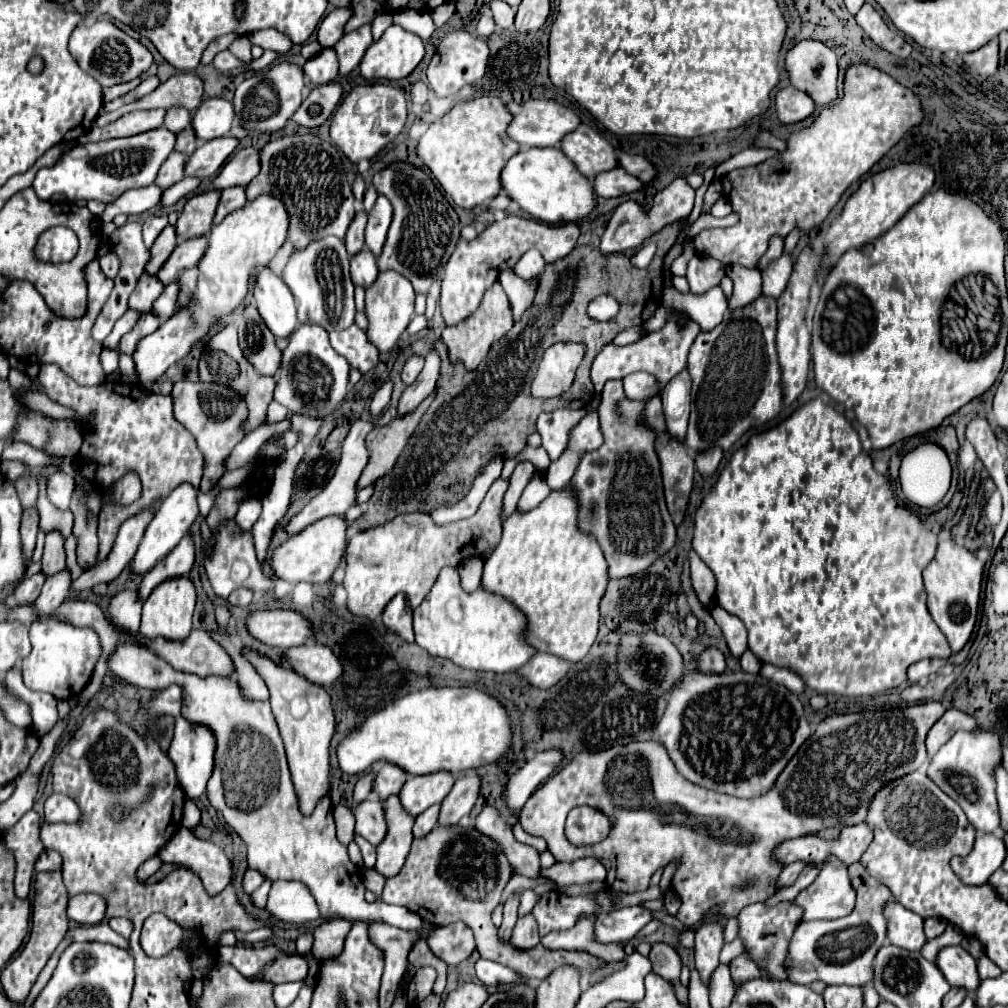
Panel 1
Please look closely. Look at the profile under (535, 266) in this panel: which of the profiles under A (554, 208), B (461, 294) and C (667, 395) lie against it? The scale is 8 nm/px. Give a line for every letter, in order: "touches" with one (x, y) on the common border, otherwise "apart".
A: apart
B: touches (527, 251)
C: apart

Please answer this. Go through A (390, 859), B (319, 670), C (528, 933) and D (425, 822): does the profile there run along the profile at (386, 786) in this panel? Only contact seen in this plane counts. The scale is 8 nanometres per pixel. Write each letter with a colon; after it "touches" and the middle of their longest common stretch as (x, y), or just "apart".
A: touches (390, 795)
B: apart
C: apart
D: apart

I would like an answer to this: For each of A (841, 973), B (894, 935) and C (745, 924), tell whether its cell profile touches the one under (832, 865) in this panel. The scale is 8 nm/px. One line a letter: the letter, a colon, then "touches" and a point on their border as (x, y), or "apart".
A: touches (845, 915)
B: apart
C: touches (799, 908)

